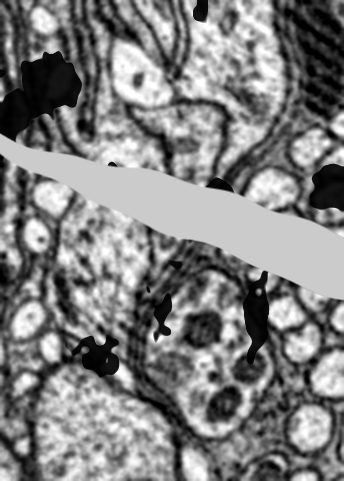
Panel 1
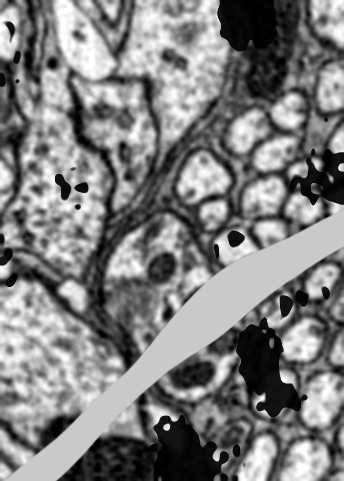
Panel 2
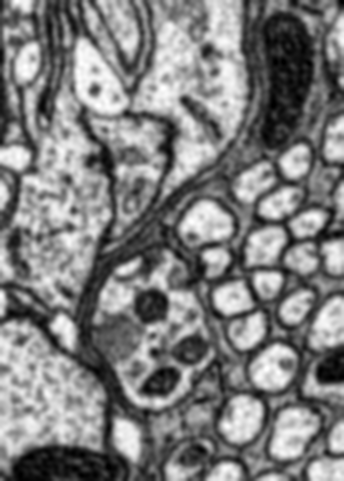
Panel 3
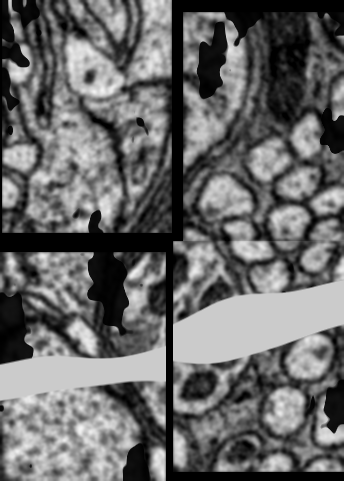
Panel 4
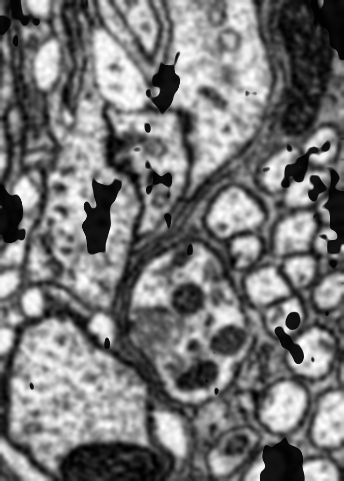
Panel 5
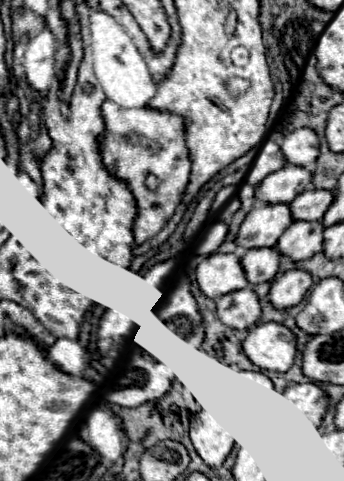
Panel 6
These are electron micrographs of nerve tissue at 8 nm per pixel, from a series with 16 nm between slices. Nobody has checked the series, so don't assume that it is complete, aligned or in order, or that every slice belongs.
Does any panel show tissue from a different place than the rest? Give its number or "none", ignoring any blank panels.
none

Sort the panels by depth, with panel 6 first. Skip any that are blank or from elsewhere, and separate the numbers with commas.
6, 2, 5, 3, 4, 1

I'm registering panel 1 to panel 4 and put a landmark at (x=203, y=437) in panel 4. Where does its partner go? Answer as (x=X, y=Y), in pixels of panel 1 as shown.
(x=226, y=461)

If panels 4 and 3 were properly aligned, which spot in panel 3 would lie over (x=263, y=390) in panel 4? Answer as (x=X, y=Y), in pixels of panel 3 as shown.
(x=225, y=393)

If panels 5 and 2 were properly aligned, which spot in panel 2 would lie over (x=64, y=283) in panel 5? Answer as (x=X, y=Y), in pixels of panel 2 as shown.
(x=34, y=250)

